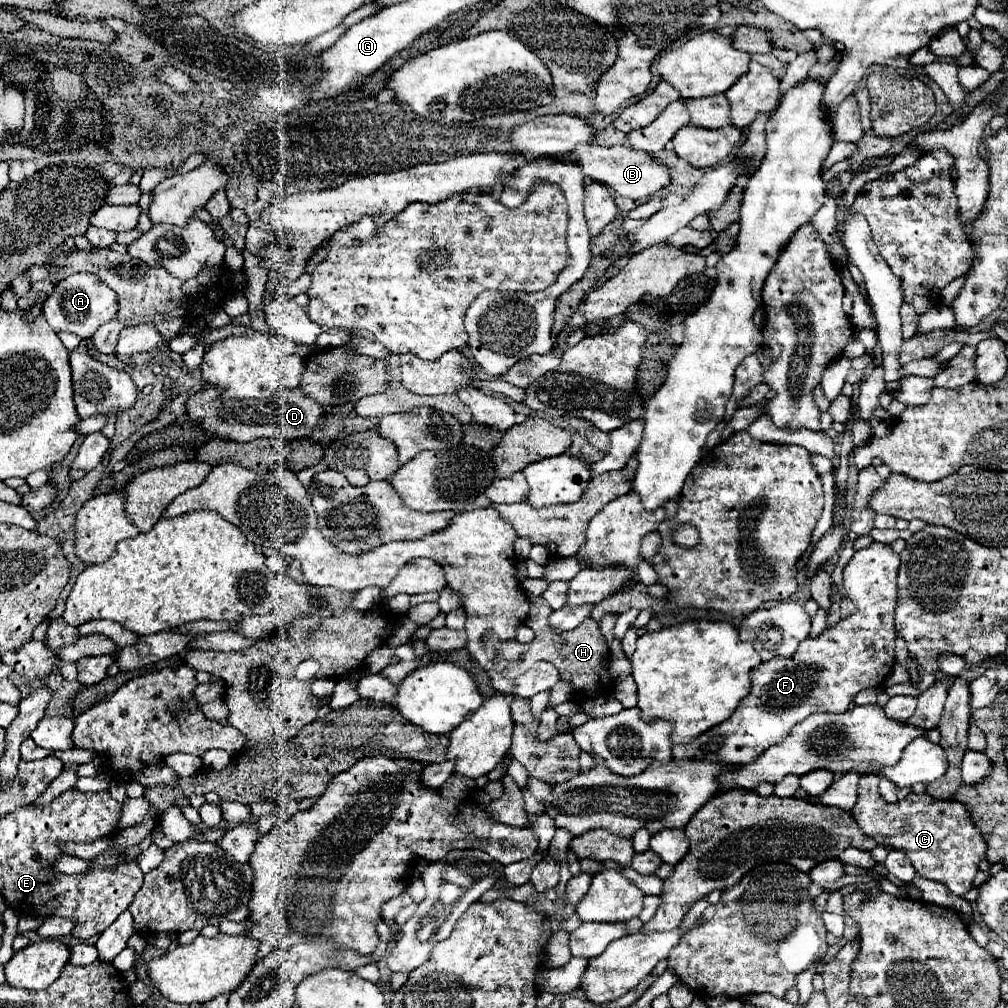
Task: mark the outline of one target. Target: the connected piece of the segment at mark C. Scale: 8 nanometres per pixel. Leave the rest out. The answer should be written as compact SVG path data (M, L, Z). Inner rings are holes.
M861 775L857 803L851 815L861 831L877 845L905 851L915 871L925 879L945 883L959 897L965 897L973 889L973 879L981 859L985 859L987 843L963 803L955 799L933 799L927 793L909 793L899 803L887 803L879 795L879 775Z

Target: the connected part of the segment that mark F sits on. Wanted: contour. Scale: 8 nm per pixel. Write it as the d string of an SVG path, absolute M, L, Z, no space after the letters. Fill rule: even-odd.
M871 543L869 547L857 551L851 561L843 569L843 589L849 601L857 607L855 613L843 617L835 627L827 627L817 637L807 637L799 643L797 651L785 659L771 659L767 663L759 663L751 671L751 691L741 699L739 707L733 715L721 723L705 731L701 737L695 737L691 743L673 745L673 759L709 759L709 761L725 761L725 763L753 763L765 747L773 743L781 743L785 735L789 735L791 727L801 723L813 713L829 711L843 713L849 709L853 697L867 687L873 687L887 677L889 669L895 665L895 625L893 613L897 607L897 573L899 573L901 557L885 543Z

